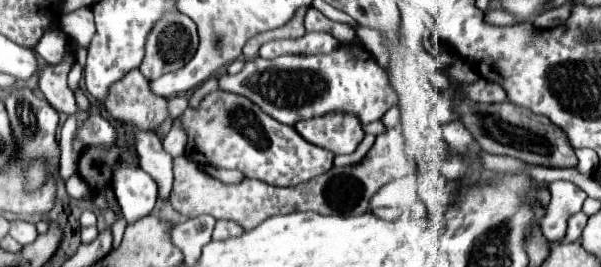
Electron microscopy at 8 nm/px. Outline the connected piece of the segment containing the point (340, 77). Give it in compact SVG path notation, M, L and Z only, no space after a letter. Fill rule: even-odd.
M339 44L339 48L329 54L313 56L283 54L273 60L259 56L249 60L239 74L225 74L221 78L221 90L249 98L263 108L263 112L289 126L297 120L325 116L331 112L347 112L365 126L381 120L381 116L393 106L389 76L363 44Z

